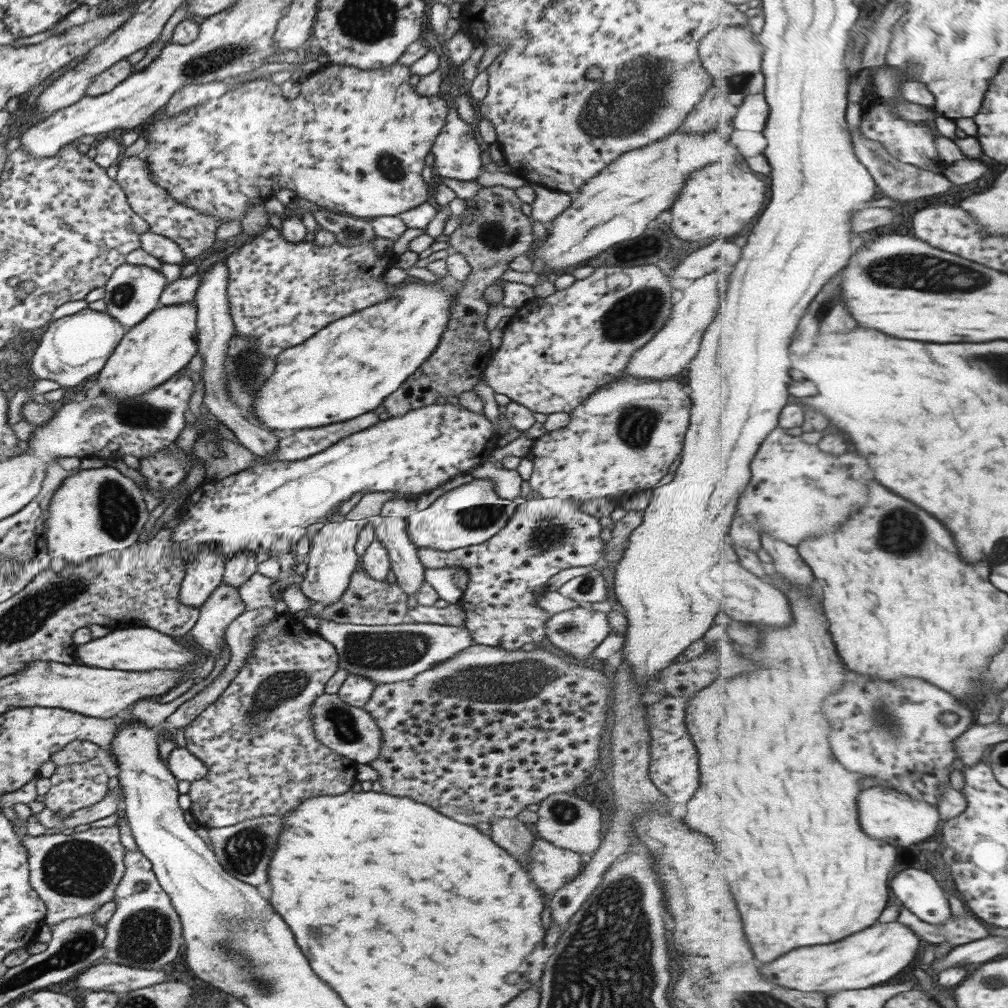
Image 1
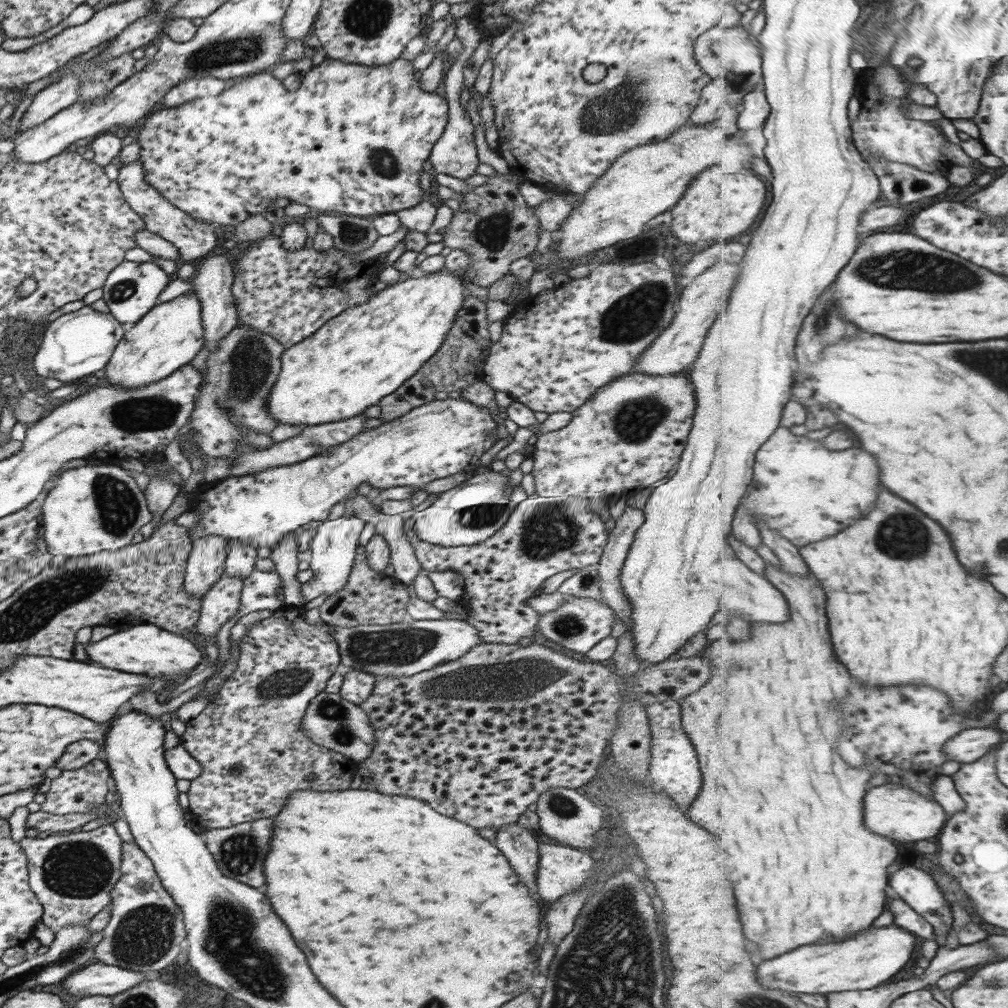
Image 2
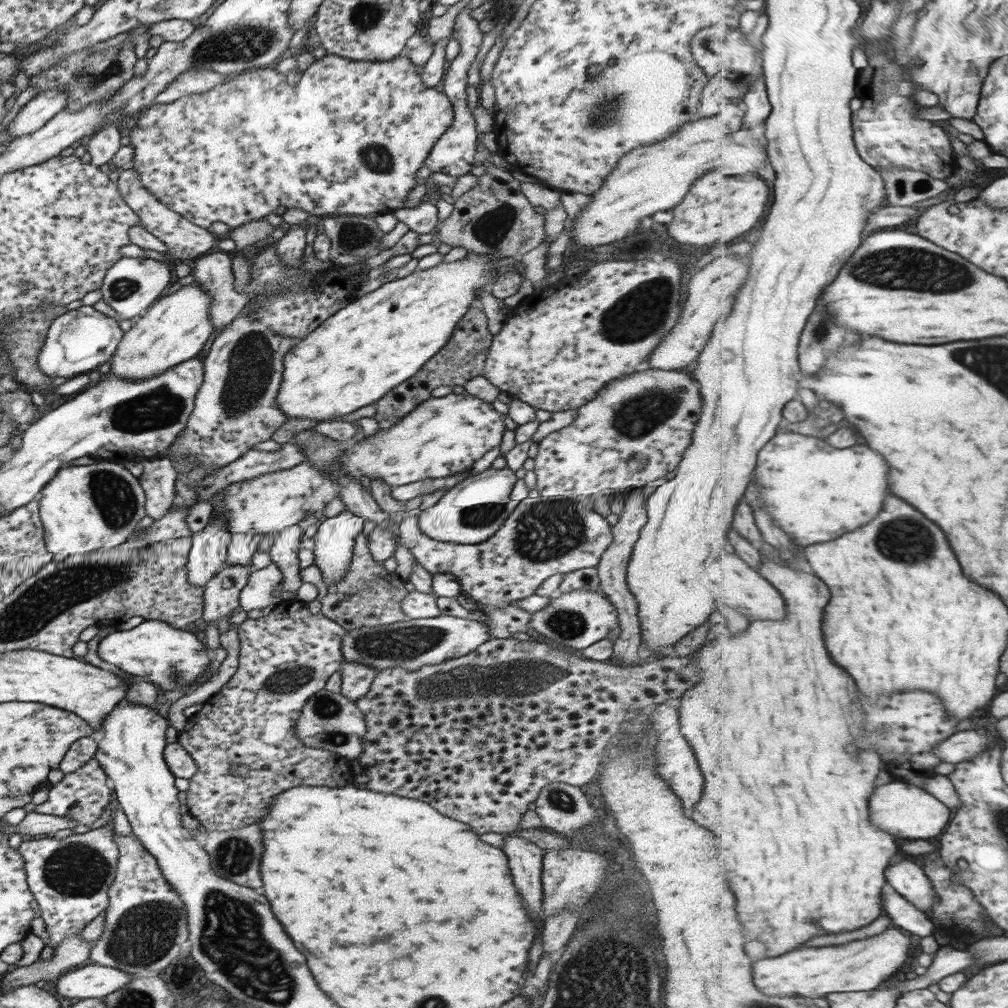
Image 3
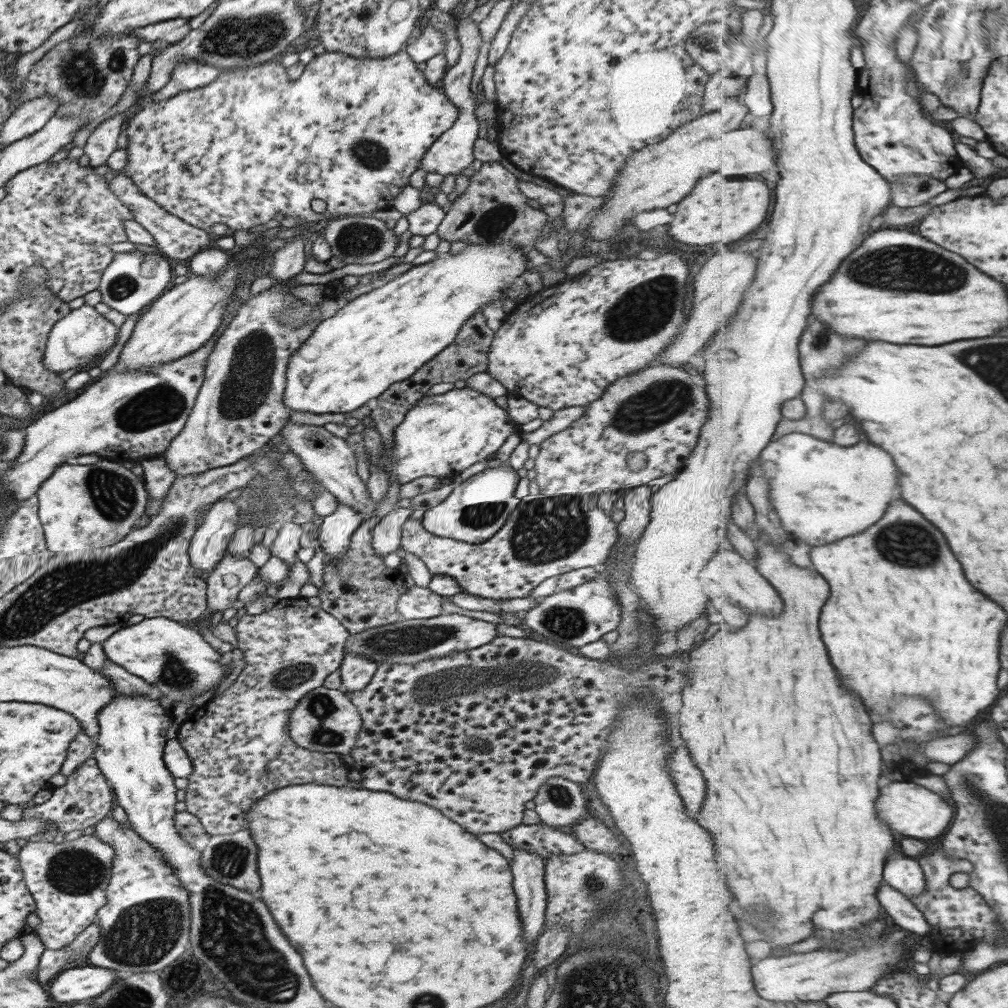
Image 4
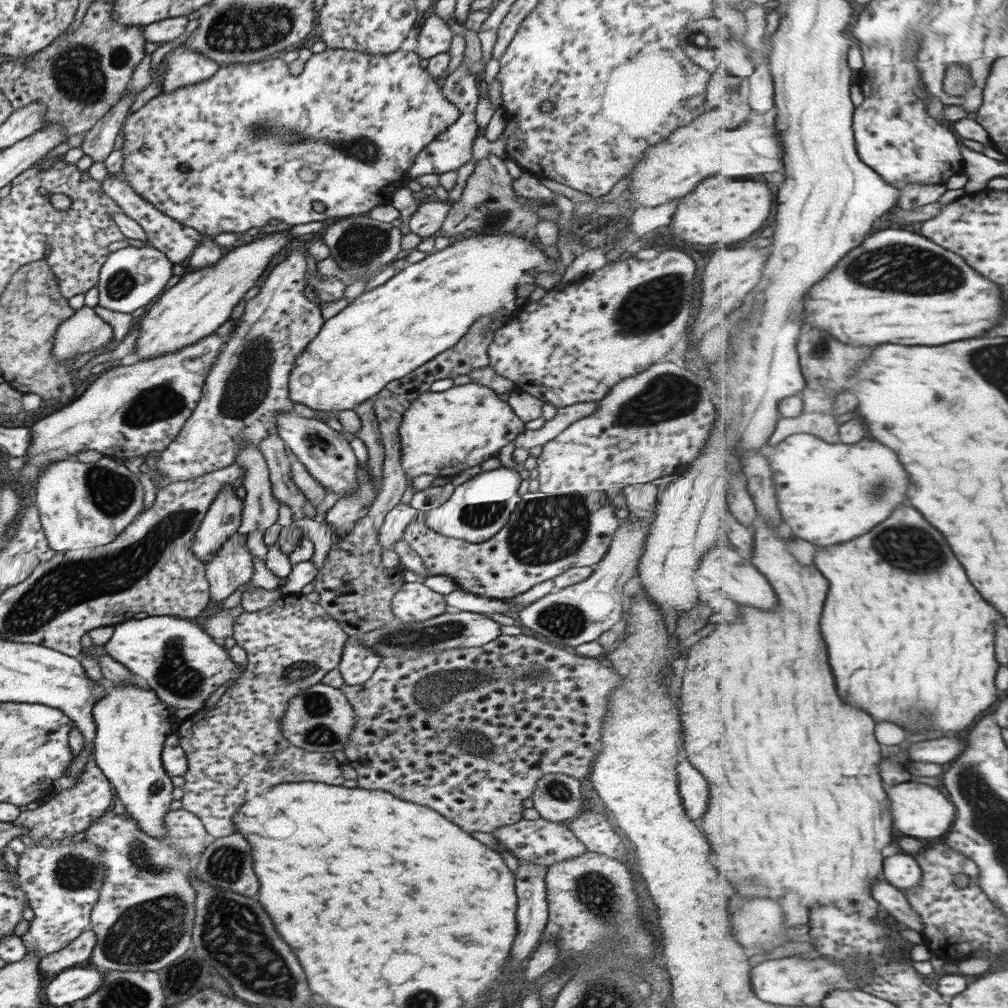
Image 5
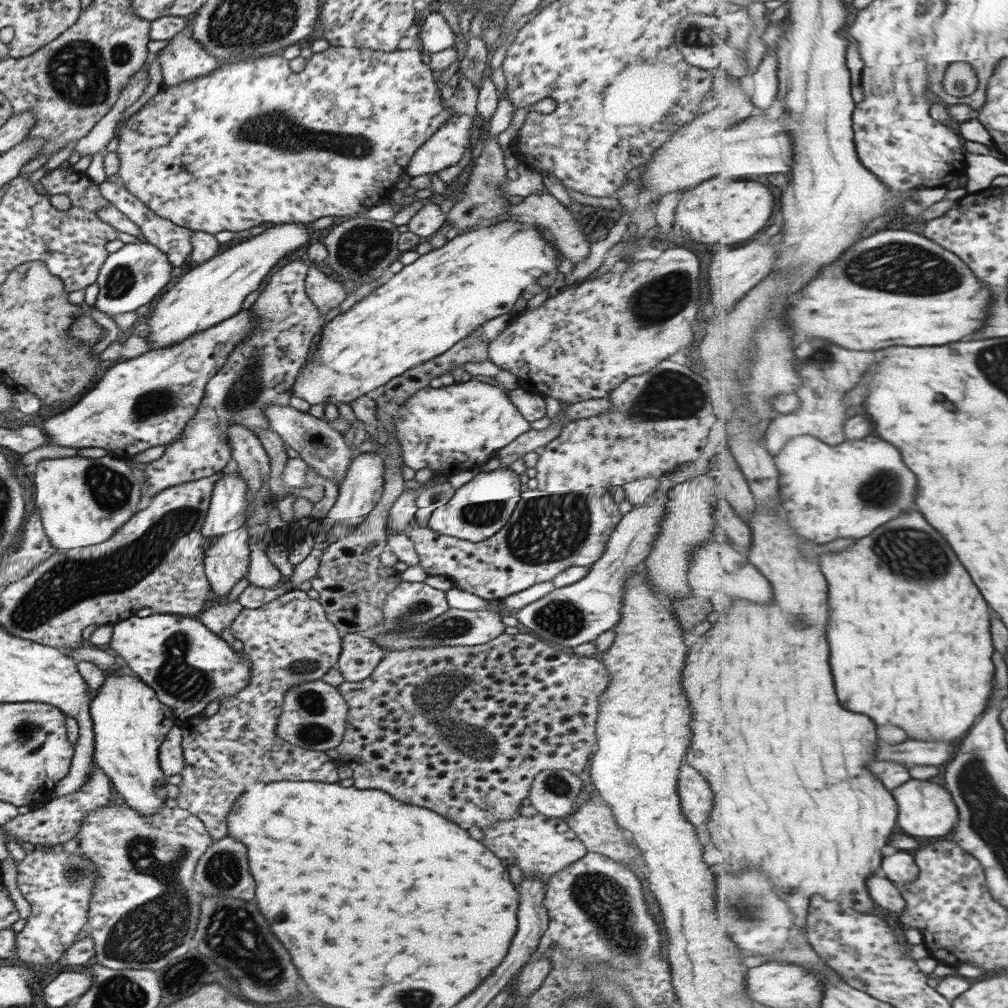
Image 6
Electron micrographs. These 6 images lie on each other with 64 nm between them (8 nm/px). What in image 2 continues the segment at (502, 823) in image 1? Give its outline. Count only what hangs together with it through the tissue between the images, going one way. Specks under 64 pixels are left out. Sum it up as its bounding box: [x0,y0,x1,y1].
[493,822,539,901]

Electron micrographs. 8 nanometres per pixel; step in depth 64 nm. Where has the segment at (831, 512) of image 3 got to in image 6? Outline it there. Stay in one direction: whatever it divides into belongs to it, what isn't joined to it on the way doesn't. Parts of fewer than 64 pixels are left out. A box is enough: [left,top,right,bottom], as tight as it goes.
[774,435,917,546]

